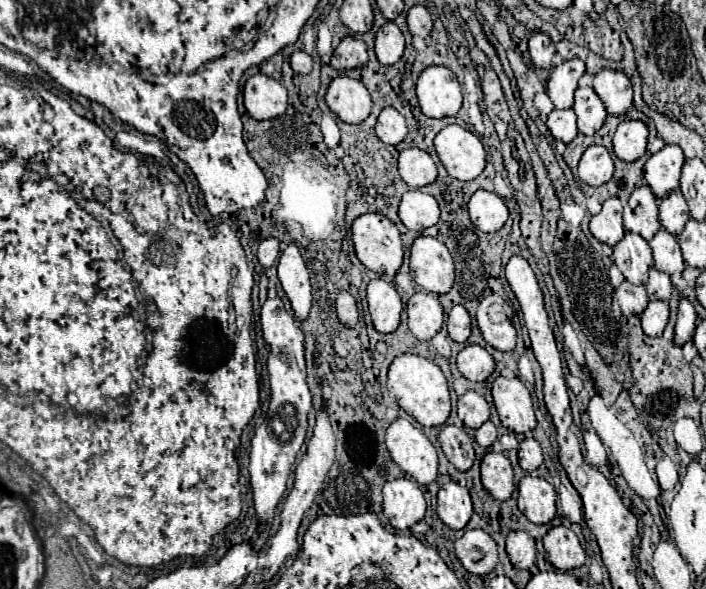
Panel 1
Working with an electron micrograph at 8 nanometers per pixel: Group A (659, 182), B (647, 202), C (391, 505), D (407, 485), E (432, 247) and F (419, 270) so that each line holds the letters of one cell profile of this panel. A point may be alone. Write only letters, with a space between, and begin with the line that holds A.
A
B
C D
E F

